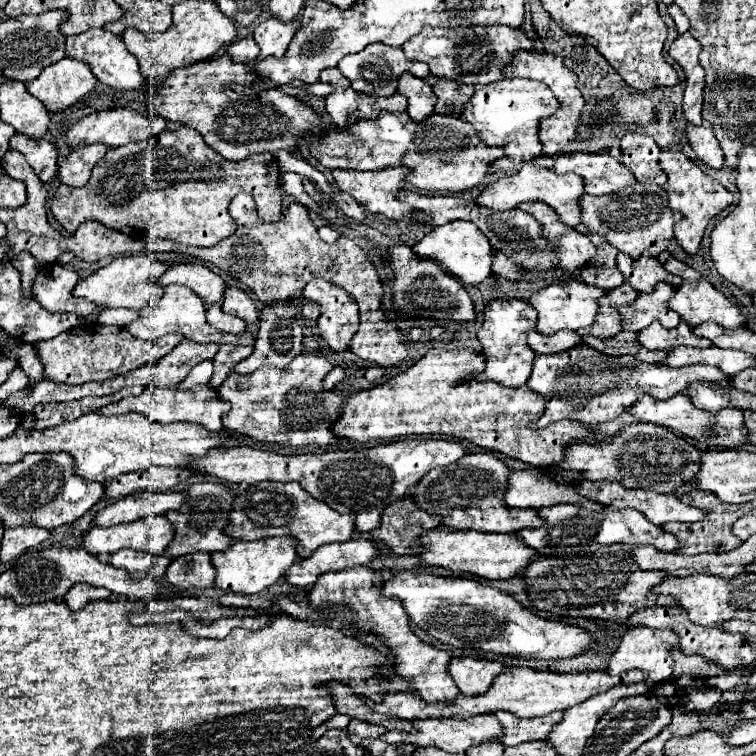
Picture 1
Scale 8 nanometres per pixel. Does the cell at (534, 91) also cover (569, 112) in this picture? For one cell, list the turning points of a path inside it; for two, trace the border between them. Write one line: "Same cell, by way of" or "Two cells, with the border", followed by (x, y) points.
Two cells, with the border (506, 77), (530, 78), (531, 80), (542, 82), (551, 89), (555, 98), (560, 102), (560, 108), (555, 114), (540, 121), (539, 140), (541, 142)

